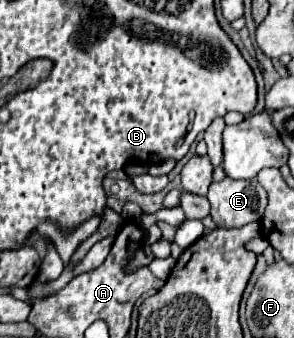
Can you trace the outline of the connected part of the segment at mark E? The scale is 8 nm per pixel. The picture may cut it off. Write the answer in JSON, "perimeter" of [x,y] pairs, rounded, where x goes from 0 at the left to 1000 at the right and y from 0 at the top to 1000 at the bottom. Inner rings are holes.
{"perimeter":[[[769,524],[762,536],[714,547],[707,595],[721,607],[714,636],[735,672],[789,678],[884,654],[912,583],[898,553],[884,553],[871,530],[803,536]]]}

